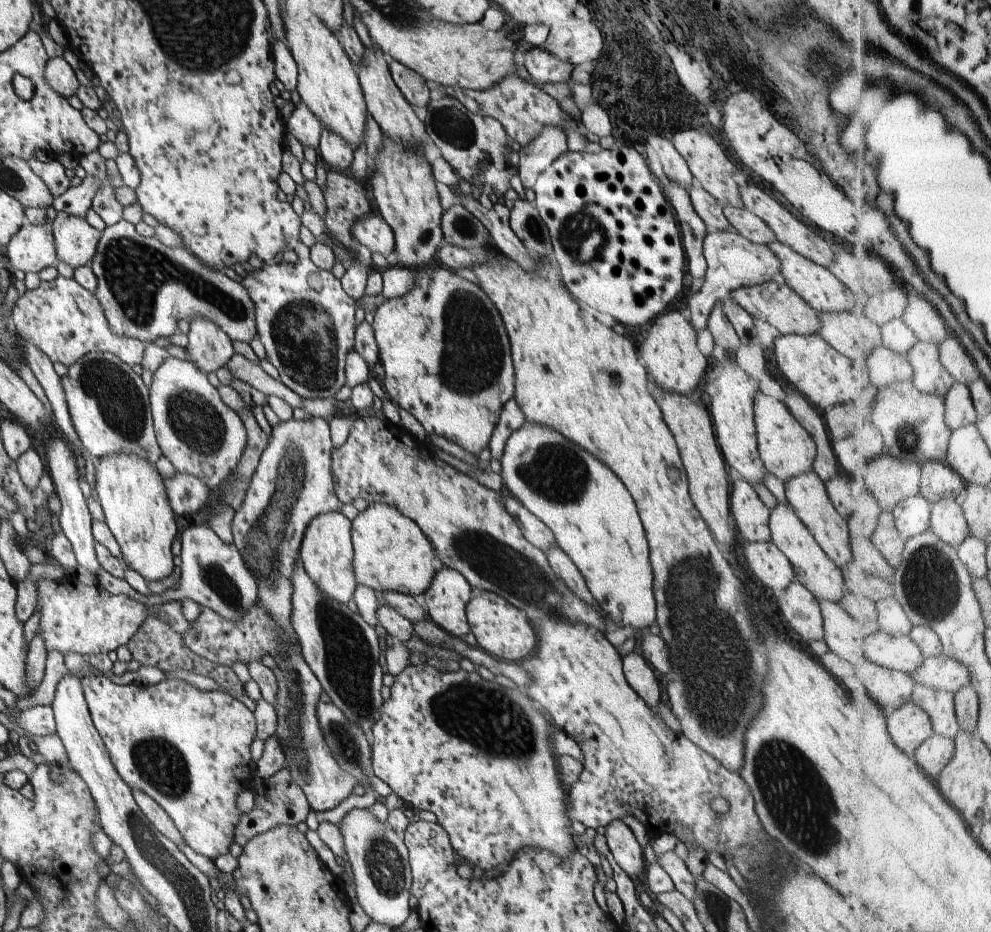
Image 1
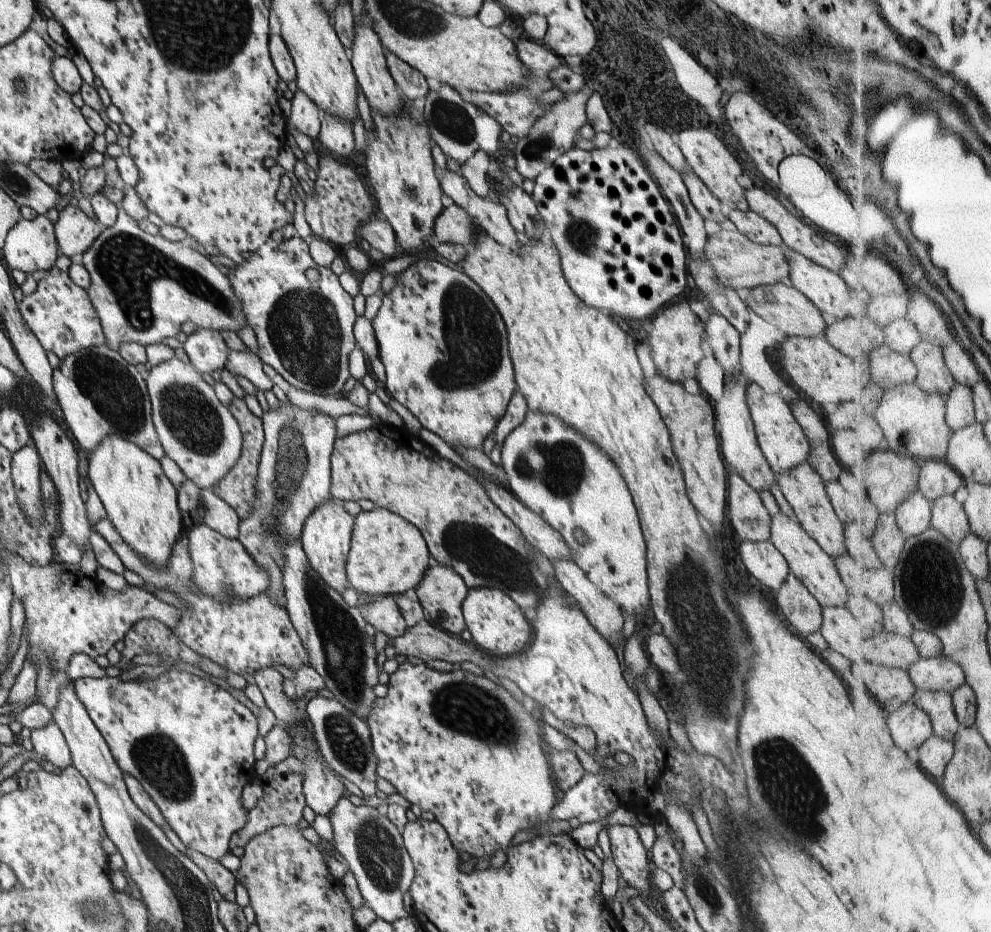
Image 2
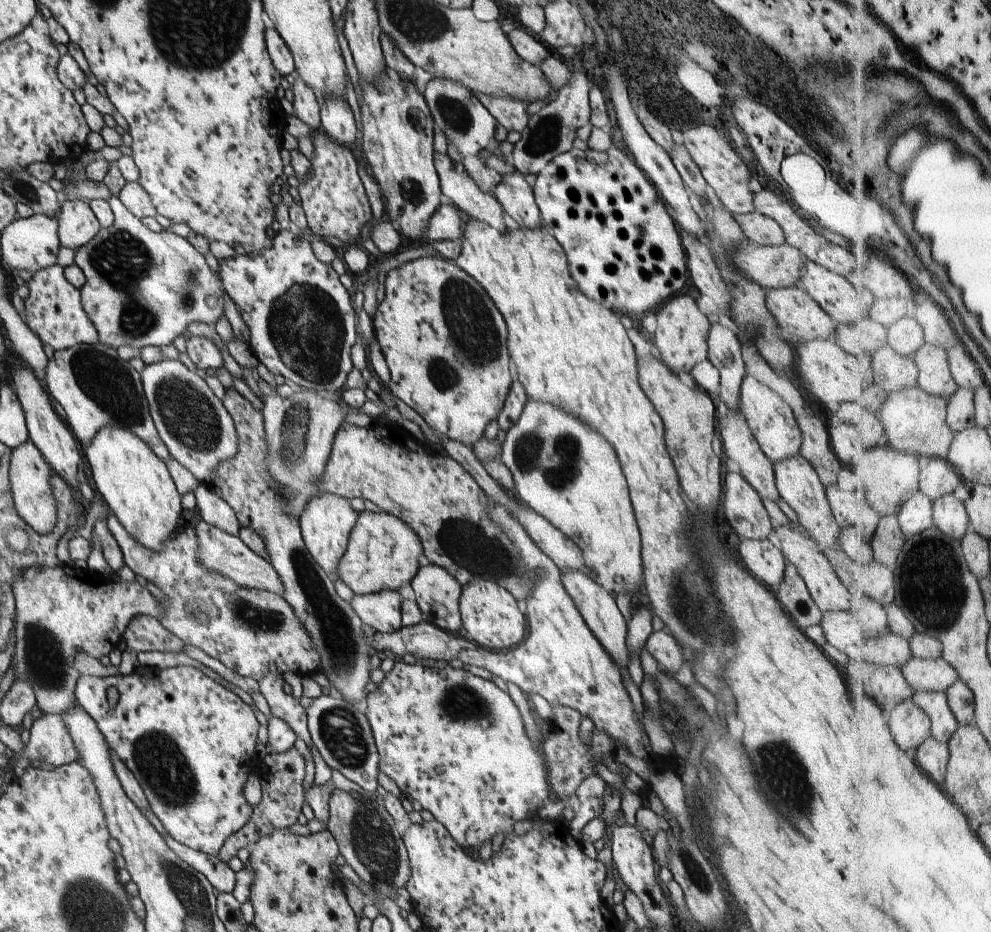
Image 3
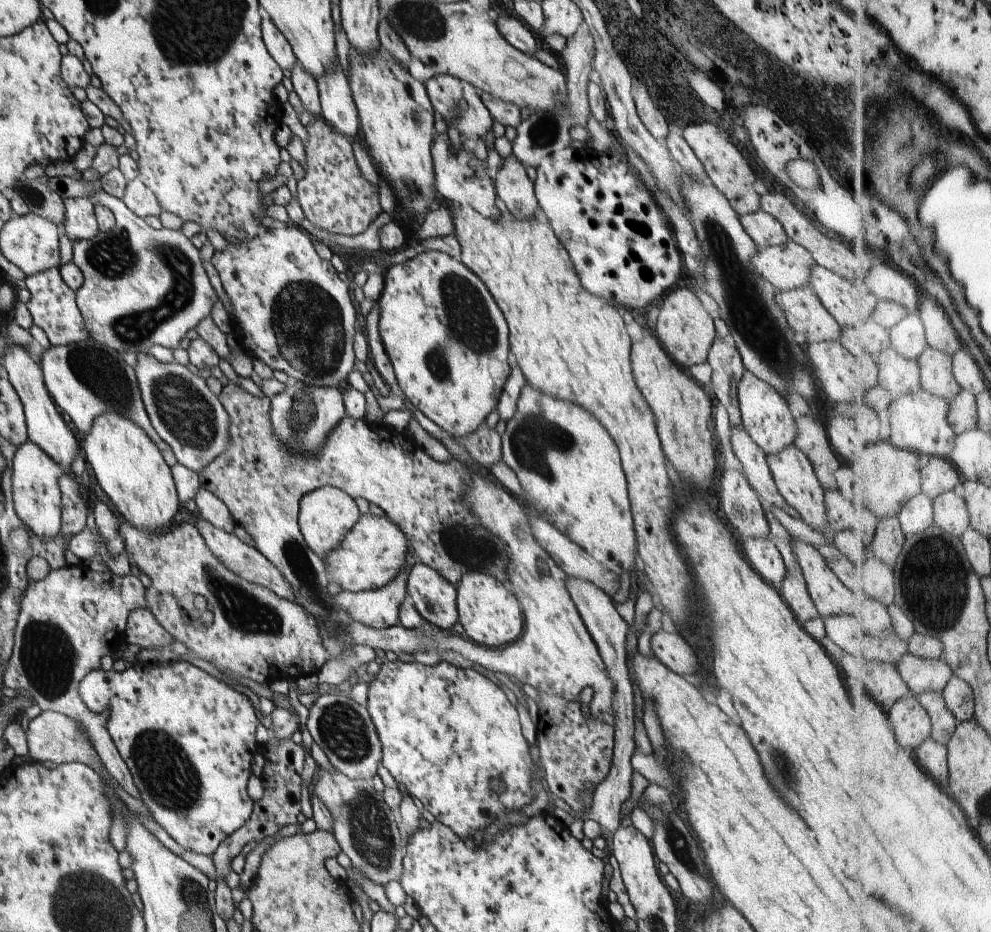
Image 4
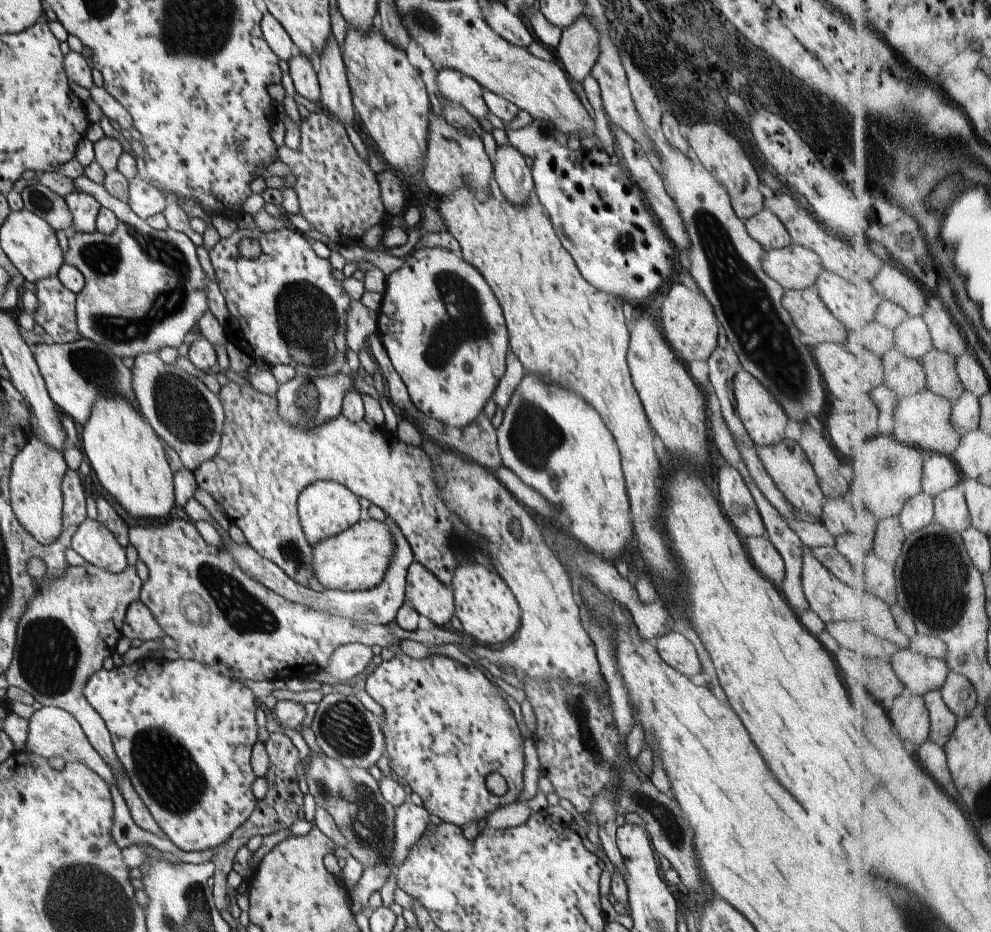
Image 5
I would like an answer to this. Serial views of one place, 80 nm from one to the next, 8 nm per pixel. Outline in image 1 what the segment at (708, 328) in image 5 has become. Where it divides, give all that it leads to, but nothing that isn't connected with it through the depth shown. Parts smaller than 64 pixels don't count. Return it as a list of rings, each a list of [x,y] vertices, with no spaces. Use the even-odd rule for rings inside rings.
[[[670,310],[653,320],[640,351],[648,372],[655,379],[654,384],[681,395],[689,395],[700,384],[708,364],[704,354],[696,347],[696,334],[692,323],[677,310]]]

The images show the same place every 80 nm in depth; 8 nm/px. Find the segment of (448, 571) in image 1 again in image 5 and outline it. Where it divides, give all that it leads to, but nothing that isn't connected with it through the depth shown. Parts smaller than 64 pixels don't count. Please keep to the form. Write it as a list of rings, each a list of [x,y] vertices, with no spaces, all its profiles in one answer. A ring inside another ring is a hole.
[[[414,561],[408,568],[405,601],[434,625],[446,626],[456,615],[456,602],[452,590],[444,586],[428,568]]]

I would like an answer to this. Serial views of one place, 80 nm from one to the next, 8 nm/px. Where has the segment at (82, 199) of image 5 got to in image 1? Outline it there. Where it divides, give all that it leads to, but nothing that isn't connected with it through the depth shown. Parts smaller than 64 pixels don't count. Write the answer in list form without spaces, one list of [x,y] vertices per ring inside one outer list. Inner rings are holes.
[[[59,212],[54,217],[51,224],[59,260],[70,264],[74,269],[88,265],[96,252],[101,232],[85,218],[65,212]]]

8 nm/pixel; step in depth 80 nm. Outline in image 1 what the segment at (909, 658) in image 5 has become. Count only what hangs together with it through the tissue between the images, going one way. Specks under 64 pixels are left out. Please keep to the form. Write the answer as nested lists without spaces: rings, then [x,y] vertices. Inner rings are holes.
[[[946,654],[926,659],[914,677],[918,684],[955,693],[973,684],[972,671]]]

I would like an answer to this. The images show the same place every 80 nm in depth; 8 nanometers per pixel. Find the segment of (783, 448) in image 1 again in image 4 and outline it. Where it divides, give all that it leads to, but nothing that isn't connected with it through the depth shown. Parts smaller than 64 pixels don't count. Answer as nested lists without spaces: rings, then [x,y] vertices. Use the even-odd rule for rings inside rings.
[[[745,370],[737,386],[737,397],[741,421],[743,422],[742,428],[766,455],[773,455],[785,446],[795,442],[797,437],[794,430],[796,418],[787,405],[787,401],[770,384],[756,378],[752,372]]]

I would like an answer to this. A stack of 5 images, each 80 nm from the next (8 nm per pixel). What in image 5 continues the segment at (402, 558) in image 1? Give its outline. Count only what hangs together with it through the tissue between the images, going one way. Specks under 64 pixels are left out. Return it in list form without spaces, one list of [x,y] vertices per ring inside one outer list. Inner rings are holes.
[[[373,518],[360,520],[338,536],[322,540],[312,548],[312,564],[316,570],[314,576],[327,590],[362,591],[376,588],[384,580],[392,556],[394,538],[390,528]]]

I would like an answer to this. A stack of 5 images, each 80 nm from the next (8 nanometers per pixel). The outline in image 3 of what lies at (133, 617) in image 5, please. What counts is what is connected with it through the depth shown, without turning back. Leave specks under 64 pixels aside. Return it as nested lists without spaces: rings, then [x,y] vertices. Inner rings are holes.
[[[136,615],[123,634],[128,650],[137,654],[140,651],[160,651],[180,653],[184,644],[171,633],[157,618]]]

